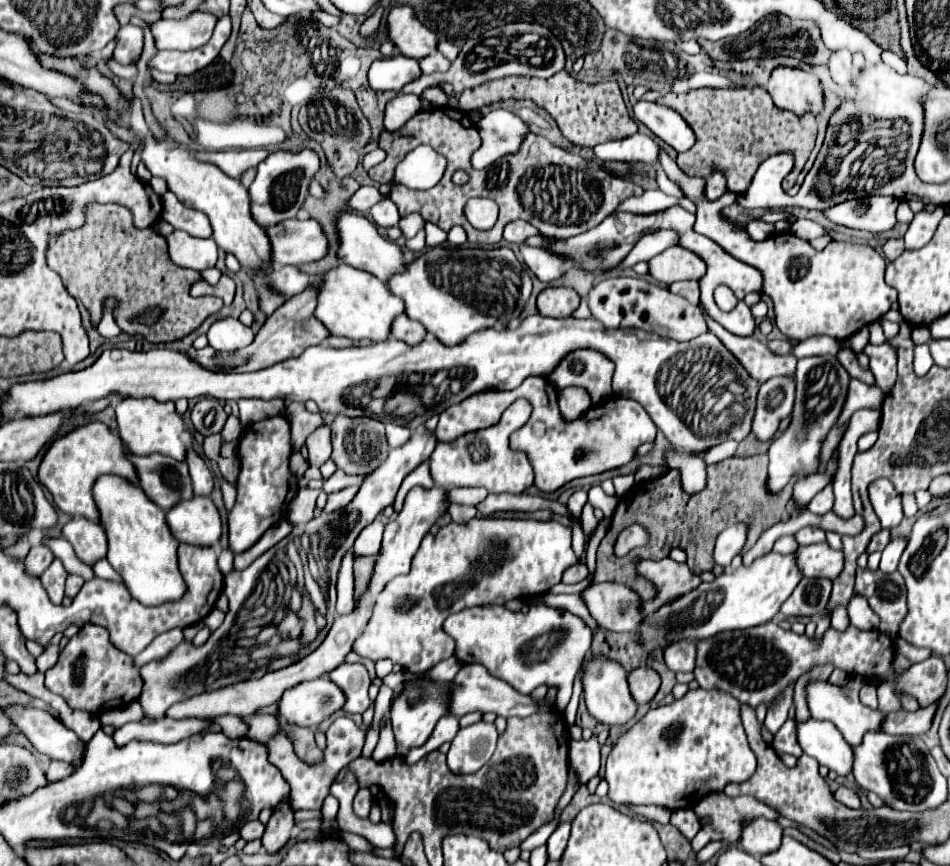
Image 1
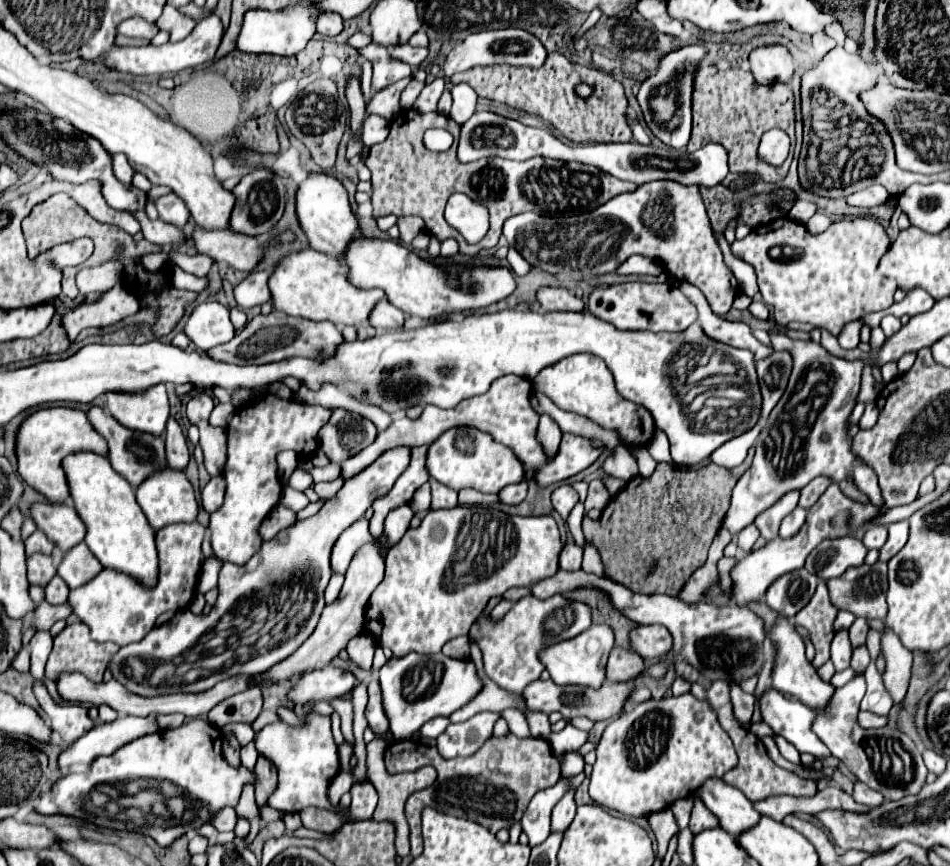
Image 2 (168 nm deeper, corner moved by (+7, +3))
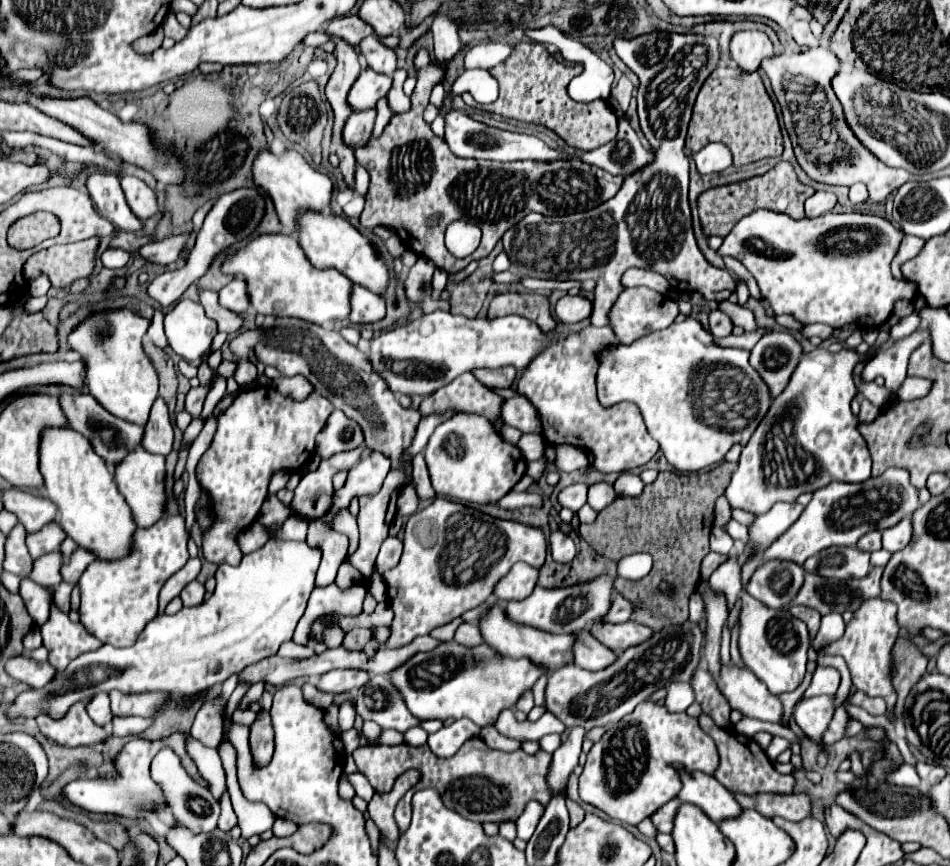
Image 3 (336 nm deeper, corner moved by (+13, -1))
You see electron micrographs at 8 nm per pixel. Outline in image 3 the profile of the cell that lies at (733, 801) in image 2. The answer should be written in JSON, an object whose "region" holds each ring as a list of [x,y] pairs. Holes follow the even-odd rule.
{"region":[[[700,771],[692,775],[682,773],[682,791],[678,793],[678,799],[682,803],[692,803],[700,807],[714,823],[734,819],[742,811],[734,795],[720,781]]]}

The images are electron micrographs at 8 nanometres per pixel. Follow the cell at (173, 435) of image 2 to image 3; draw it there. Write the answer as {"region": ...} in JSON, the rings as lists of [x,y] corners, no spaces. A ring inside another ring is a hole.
{"region":[[[156,399],[152,413],[150,413],[150,421],[144,427],[144,441],[142,447],[148,453],[158,453],[158,455],[168,455],[172,451],[172,443],[174,443],[174,433],[172,433],[172,423],[170,423],[170,415],[168,415],[168,407],[164,403],[164,399]]]}

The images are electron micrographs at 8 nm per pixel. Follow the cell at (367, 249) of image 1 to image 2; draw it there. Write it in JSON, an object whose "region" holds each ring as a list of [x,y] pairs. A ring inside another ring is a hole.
{"region":[[[308,173],[308,177],[298,185],[296,191],[296,217],[298,223],[308,239],[308,245],[320,253],[342,257],[342,251],[346,251],[350,239],[360,235],[358,221],[350,209],[348,193],[340,179],[328,175],[328,173]]]}

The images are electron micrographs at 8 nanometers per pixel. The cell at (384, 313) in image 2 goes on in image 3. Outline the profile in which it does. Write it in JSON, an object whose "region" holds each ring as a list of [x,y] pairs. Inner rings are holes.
{"region":[[[354,287],[352,291],[352,323],[378,323],[386,315],[386,303],[382,297],[374,295],[372,291],[366,291],[364,287]]]}

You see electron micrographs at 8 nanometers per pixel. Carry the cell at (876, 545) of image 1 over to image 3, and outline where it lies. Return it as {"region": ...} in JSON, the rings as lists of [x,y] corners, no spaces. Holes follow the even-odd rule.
{"region":[[[870,531],[868,535],[864,535],[860,541],[858,541],[858,547],[862,551],[878,551],[882,549],[882,533],[880,531]]]}

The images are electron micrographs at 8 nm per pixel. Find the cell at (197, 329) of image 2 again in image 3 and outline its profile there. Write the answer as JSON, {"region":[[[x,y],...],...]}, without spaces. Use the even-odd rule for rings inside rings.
{"region":[[[182,299],[170,313],[166,313],[164,329],[174,353],[190,363],[198,363],[214,353],[212,339],[218,333],[218,325],[214,319],[206,317],[200,303]]]}

